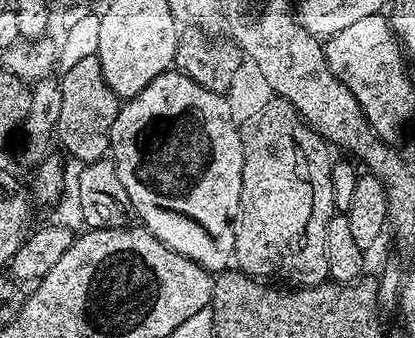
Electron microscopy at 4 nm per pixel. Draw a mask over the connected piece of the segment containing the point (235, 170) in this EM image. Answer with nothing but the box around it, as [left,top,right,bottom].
[109,71,244,271]

